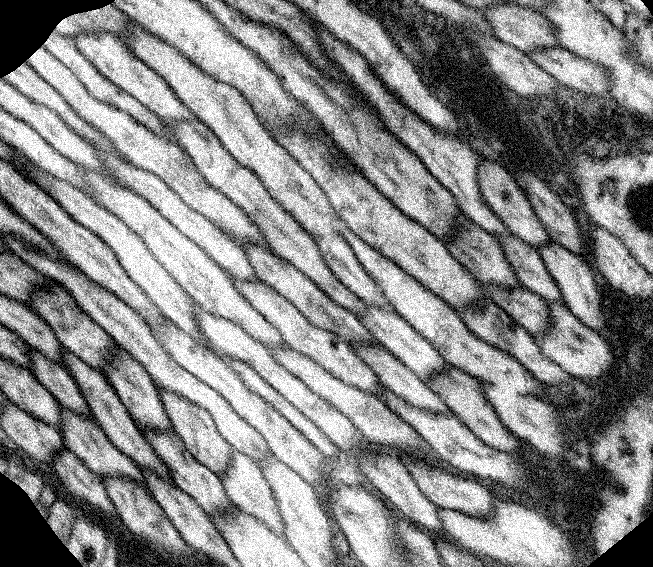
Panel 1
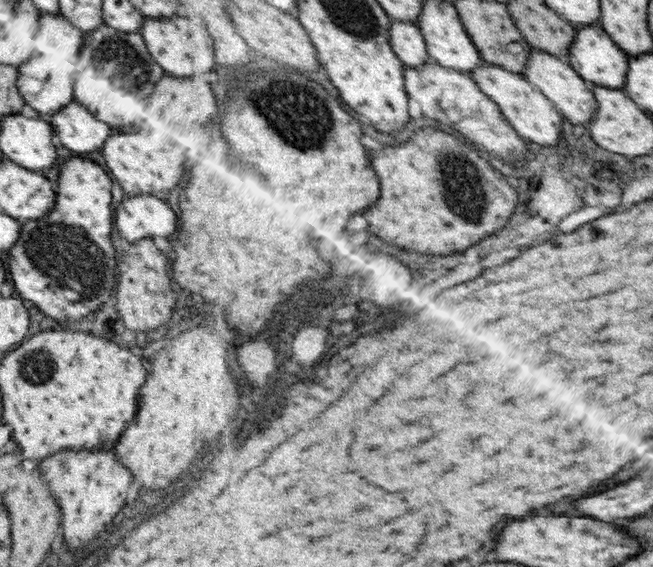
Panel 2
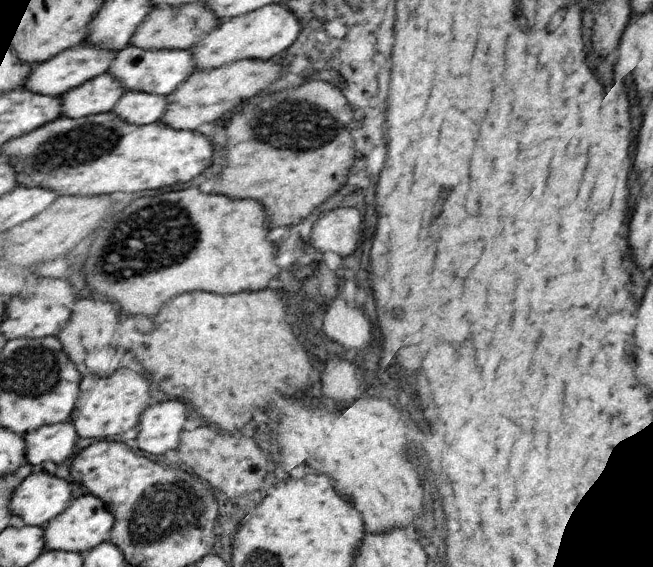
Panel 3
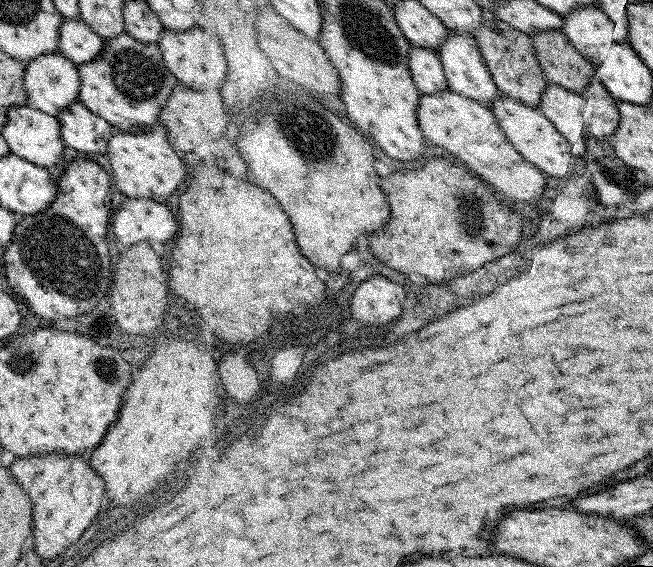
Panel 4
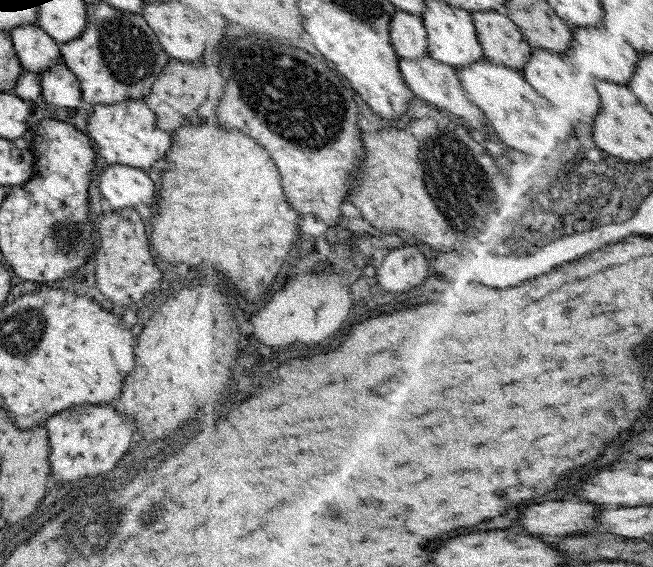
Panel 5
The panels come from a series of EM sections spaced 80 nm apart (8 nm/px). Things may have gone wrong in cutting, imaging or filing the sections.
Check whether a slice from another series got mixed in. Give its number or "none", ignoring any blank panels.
1

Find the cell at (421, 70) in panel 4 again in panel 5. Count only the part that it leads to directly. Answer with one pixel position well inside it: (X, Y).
(410, 36)

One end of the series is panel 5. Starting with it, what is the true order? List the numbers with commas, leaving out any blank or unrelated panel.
5, 3, 2, 4

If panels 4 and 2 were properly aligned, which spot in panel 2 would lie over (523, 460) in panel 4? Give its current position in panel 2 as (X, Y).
(534, 463)

